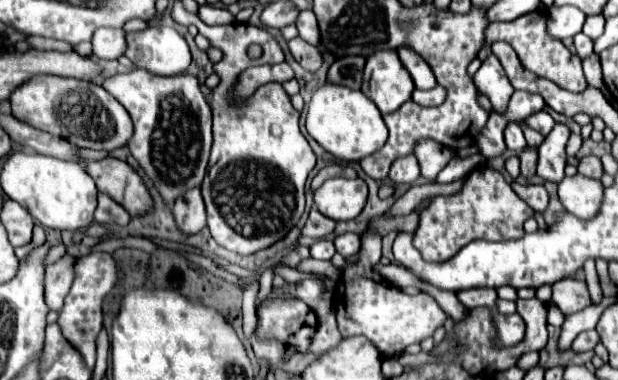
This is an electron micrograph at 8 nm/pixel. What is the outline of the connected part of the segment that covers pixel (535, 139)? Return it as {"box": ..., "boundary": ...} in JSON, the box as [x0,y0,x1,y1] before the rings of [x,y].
{"box":[514,121,544,147],"boundary":[[[514,121],[516,125],[520,125],[522,127],[522,131],[524,131],[524,137],[526,137],[526,141],[528,141],[528,147],[538,147],[538,145],[542,145],[544,143],[544,135],[542,133],[538,133],[538,131],[534,131],[532,127],[528,127],[524,121]]]}

